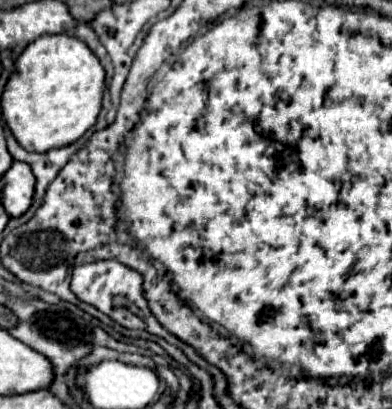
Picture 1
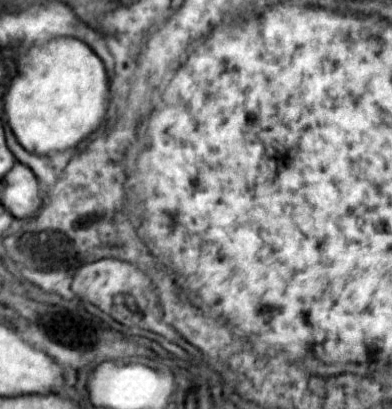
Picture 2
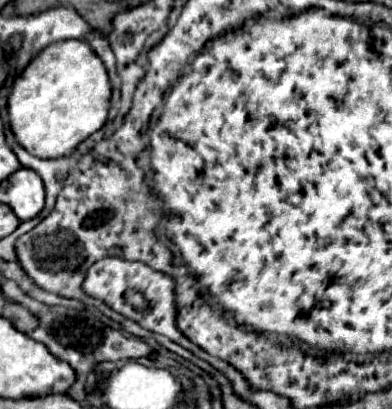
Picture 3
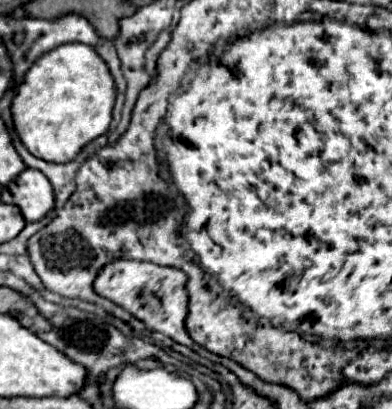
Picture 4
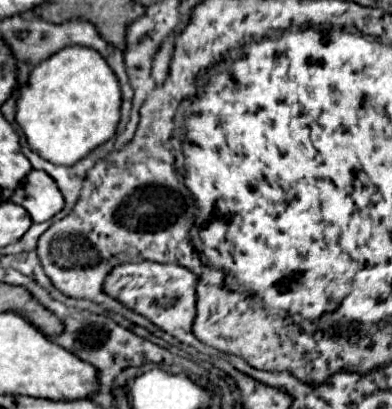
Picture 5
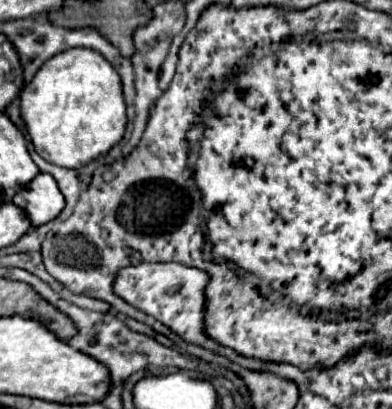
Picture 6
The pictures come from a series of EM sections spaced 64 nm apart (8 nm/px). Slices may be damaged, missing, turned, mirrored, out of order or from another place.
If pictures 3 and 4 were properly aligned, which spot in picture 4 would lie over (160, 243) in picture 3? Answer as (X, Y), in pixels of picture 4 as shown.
(160, 243)

